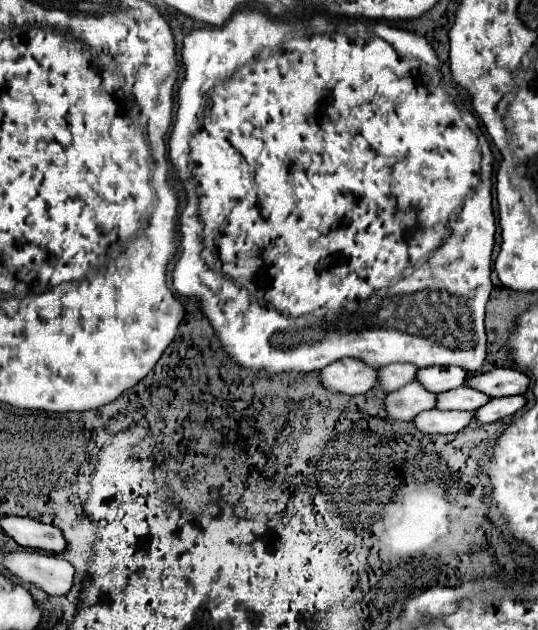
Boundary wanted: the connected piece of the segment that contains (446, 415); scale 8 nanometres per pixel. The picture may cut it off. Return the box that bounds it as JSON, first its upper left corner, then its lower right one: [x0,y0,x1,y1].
[413,408,475,434]

